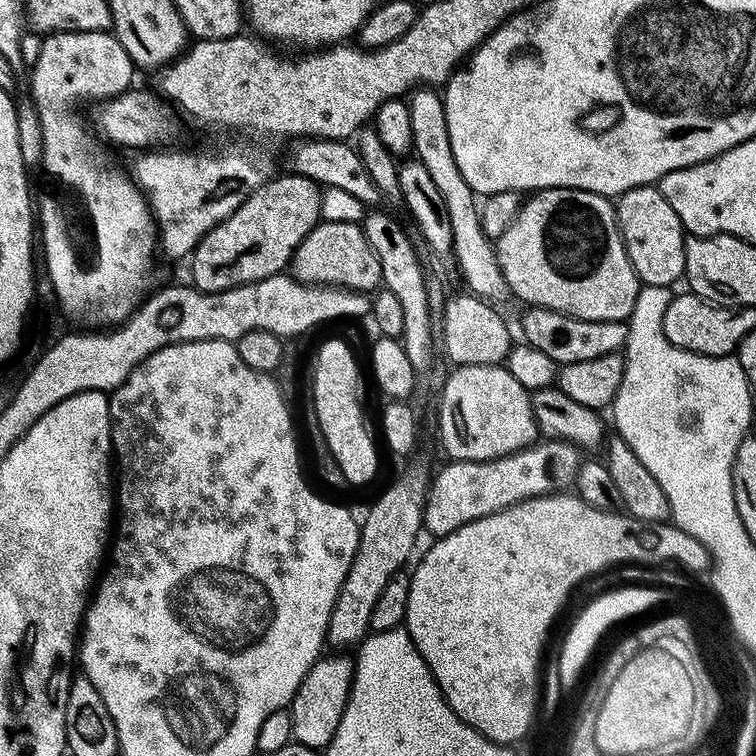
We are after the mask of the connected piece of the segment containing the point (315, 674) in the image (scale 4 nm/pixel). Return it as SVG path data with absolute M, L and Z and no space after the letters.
M328 656L316 661L312 669L302 678L296 696L290 705L292 714L292 740L308 748L323 750L334 738L338 722L344 713L348 696L352 692L354 664L344 656Z

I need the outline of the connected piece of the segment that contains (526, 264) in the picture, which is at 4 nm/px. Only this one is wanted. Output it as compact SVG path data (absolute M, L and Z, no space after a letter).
M542 188L533 191L521 203L519 214L514 222L510 222L506 234L495 241L495 246L507 291L513 292L521 300L521 305L554 310L570 318L582 318L590 322L627 321L628 315L634 310L634 302L642 285L626 254L613 201L607 196L577 188Z

